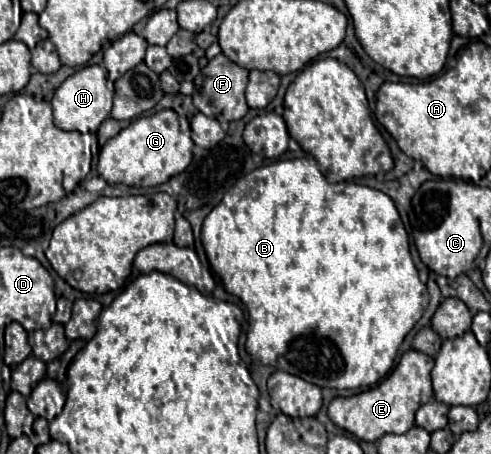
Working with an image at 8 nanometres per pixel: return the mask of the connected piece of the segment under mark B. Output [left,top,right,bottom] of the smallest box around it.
[202,156,428,388]

